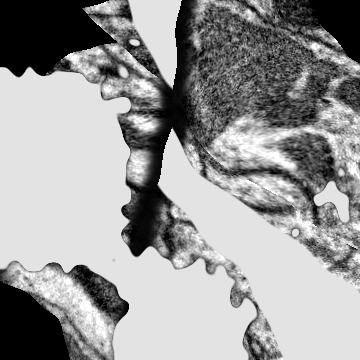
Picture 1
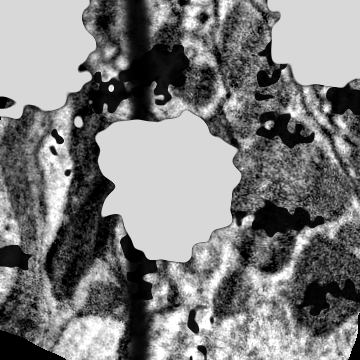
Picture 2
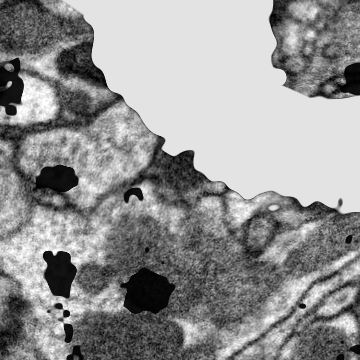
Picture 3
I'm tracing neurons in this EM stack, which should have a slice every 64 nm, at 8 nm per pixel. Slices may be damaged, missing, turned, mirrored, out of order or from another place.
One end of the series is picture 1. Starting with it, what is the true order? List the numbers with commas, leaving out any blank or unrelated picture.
1, 2, 3

